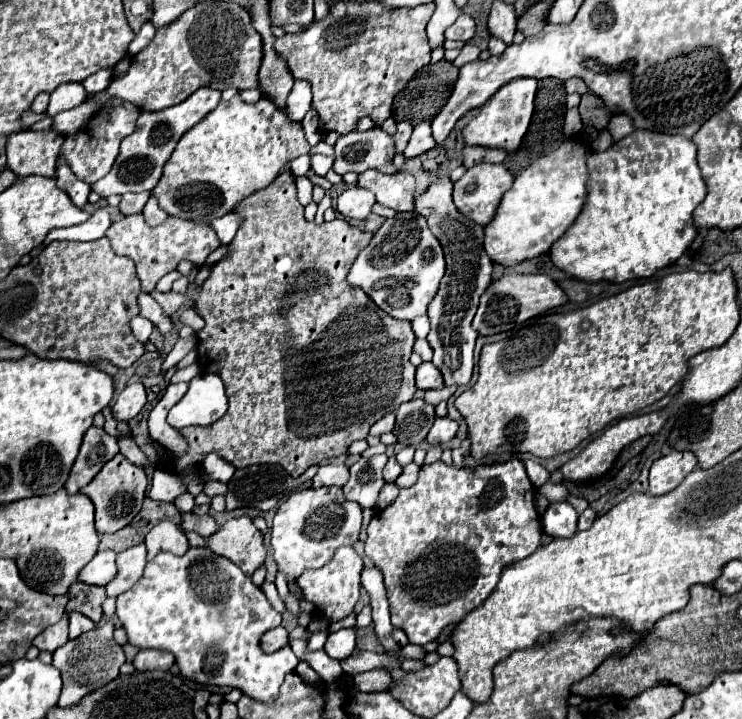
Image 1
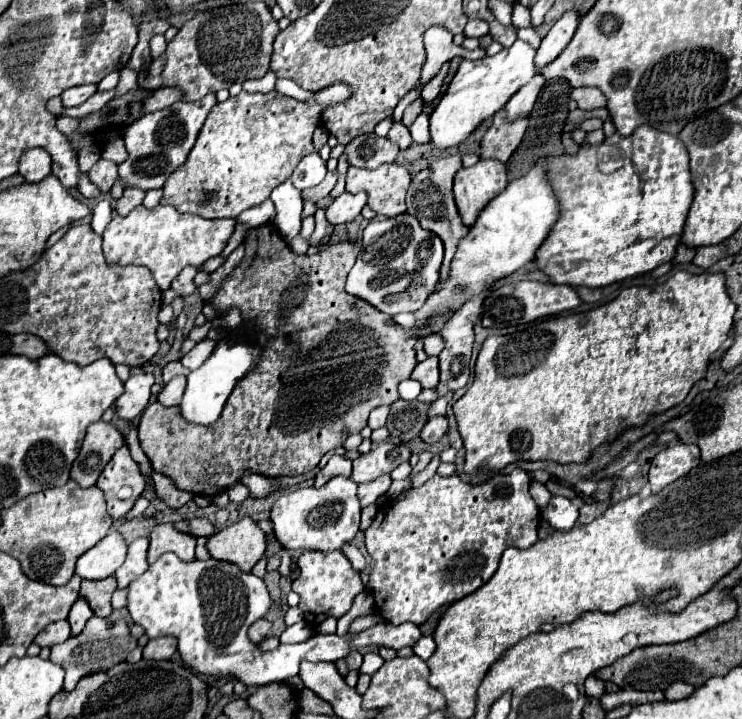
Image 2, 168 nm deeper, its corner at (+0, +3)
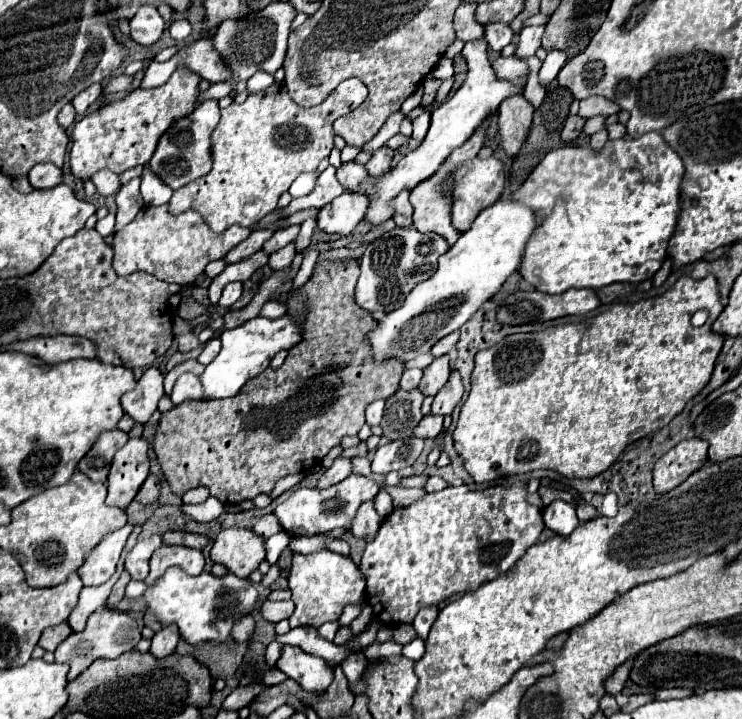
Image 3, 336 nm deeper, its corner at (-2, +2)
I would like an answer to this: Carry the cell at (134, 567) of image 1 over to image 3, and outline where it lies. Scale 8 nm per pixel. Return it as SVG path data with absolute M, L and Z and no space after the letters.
M158 534L150 538L142 538L136 542L136 546L126 556L126 570L130 572L132 580L144 580L148 576L148 562L154 550L162 546L162 538Z

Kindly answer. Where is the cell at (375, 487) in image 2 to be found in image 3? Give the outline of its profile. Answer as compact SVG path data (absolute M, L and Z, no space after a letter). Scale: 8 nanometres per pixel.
M364 502L362 508L356 512L356 524L352 526L352 534L356 538L366 538L366 536L374 534L380 528L380 524L382 524L382 518L374 510L374 504Z

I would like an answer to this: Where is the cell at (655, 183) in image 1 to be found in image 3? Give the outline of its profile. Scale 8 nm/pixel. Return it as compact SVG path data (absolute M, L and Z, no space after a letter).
M648 132L640 138L619 138L610 140L605 144L604 150L594 152L590 146L586 148L578 148L578 146L564 146L564 148L556 148L552 152L548 152L544 156L544 160L530 172L530 176L522 182L522 186L512 194L514 200L526 204L534 216L536 216L536 230L532 234L532 238L526 244L526 250L522 254L522 262L518 272L522 274L522 278L534 286L540 292L546 294L562 294L568 288L602 288L614 282L644 282L648 278L652 278L658 268L662 266L662 260L666 256L666 248L668 248L668 240L674 232L676 226L676 216L680 210L680 182L682 182L682 174L684 174L684 166L682 160L676 158L676 152L670 150L670 146L664 142L664 138L658 132Z

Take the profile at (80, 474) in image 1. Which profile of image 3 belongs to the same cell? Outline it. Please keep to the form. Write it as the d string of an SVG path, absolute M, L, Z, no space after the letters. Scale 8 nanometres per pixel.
M120 430L104 432L96 440L92 450L80 460L78 470L82 470L94 482L106 482L106 476L110 472L110 462L114 458L116 450L120 450L126 442L128 442L126 432L120 432Z

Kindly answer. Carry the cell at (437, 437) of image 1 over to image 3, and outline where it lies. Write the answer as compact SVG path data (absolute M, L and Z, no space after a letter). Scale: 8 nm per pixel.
M428 414L416 424L414 436L418 436L418 438L436 438L440 432L442 432L442 418L434 416L434 414Z

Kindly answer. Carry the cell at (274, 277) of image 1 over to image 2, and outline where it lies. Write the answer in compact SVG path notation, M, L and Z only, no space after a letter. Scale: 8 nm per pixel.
M274 223L254 227L246 233L244 259L206 303L216 309L218 319L230 309L242 313L238 329L224 327L226 339L248 345L252 333L268 333L268 345L262 345L258 365L238 381L214 425L202 427L186 423L178 407L164 407L158 401L146 407L138 425L138 439L158 473L170 477L182 491L210 497L238 483L244 471L266 477L304 475L320 463L324 453L342 447L348 435L360 433L366 427L372 409L392 405L400 399L398 383L408 379L416 367L416 339L390 315L344 291L346 275L358 253L358 243L340 241L328 243L316 255L298 255L286 245L286 239Z

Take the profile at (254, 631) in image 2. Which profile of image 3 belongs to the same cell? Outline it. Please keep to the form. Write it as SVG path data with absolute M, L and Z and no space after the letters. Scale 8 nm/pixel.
M246 616L246 618L240 618L240 622L236 622L236 626L232 628L232 638L236 642L248 642L252 632L254 632L254 620L252 616Z

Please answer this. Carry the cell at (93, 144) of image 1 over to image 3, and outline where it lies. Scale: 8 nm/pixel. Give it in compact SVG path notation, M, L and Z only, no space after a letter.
M100 170L92 176L92 182L94 186L98 188L98 192L102 196L110 196L110 194L116 194L118 188L120 188L120 180L116 174L112 174L110 170Z

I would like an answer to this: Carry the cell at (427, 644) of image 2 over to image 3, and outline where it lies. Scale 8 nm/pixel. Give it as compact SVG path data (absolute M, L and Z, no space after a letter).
M420 638L410 640L408 644L402 646L402 654L404 654L406 658L410 658L410 660L420 660L422 654L424 654L424 642L422 642Z

